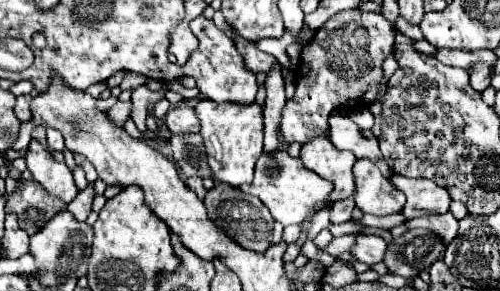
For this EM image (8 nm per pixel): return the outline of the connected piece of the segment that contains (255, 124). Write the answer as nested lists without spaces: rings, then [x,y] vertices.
[[[202,98],[196,104],[196,114],[200,118],[200,134],[204,138],[208,150],[208,164],[214,172],[214,182],[226,182],[230,186],[242,186],[252,182],[256,160],[262,154],[262,106],[252,104],[236,104],[236,102],[214,102]]]

